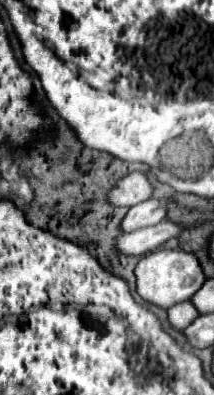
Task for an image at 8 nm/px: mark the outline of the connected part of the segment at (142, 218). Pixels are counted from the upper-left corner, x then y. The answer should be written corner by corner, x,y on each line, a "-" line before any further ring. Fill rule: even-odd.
149,198
149,200
133,206
127,212
121,228
123,228
123,232
133,232
133,230
139,230
139,228
145,228
145,226
159,224
165,218
167,218
165,202
157,200
157,198

